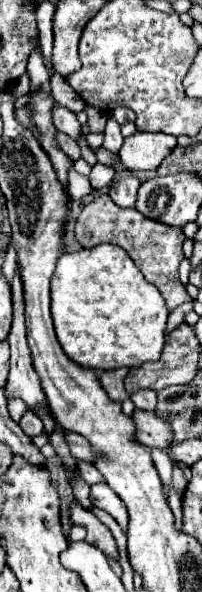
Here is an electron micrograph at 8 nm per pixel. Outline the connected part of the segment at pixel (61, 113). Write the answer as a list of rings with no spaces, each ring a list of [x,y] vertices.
[[[56,103],[52,107],[52,121],[54,121],[54,127],[58,131],[62,131],[62,133],[66,133],[66,135],[70,135],[74,139],[80,137],[80,123],[78,123],[76,115],[70,109]]]

